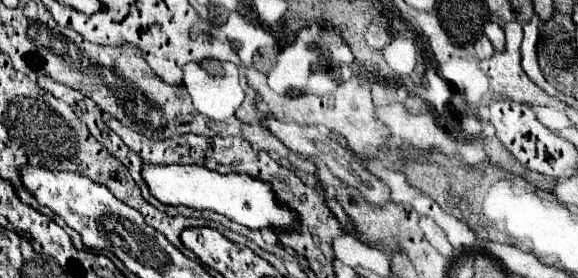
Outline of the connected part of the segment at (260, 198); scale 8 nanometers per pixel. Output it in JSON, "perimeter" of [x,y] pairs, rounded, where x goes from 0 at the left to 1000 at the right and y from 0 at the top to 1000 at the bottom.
{"perimeter":[[[249,586],[246,637],[260,673],[260,694],[287,737],[322,737],[343,759],[374,759],[398,795],[439,831],[467,824],[484,838],[505,838],[519,817],[519,781],[509,752],[498,752],[478,709],[471,709],[471,665],[453,644],[415,622],[374,622],[346,594],[260,594]]]}

